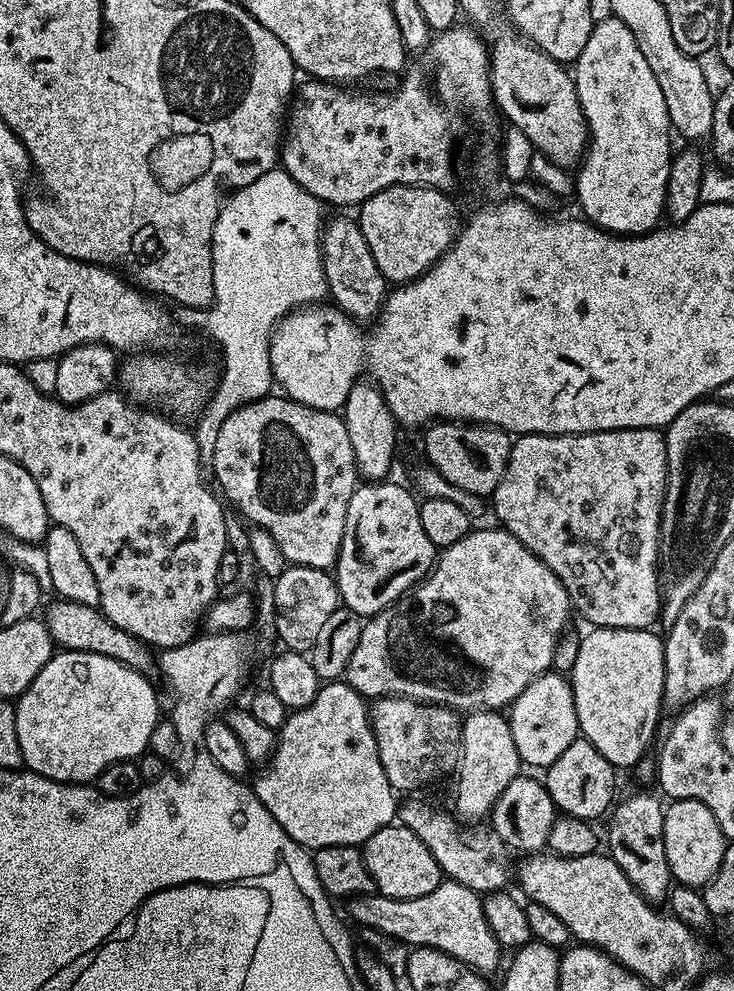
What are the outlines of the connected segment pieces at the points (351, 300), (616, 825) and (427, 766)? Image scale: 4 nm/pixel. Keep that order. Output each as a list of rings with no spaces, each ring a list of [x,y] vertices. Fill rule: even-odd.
[[[344,216],[337,220],[329,219],[322,229],[320,249],[331,303],[357,322],[375,321],[384,306],[390,285],[382,270],[378,270],[378,262],[374,262],[374,254],[370,254],[370,246],[366,246],[366,238],[362,238],[359,223]]]
[[[636,792],[633,796],[617,799],[608,820],[608,848],[612,861],[619,866],[622,874],[630,878],[634,890],[653,906],[660,906],[668,899],[674,881],[672,871],[666,862],[664,841],[664,809],[659,795]],[[660,799],[660,800],[659,800]],[[612,816],[612,817],[611,817]]]
[[[381,696],[371,705],[370,719],[372,733],[378,742],[378,758],[382,758],[382,770],[386,770],[386,778],[397,793],[415,793],[412,792],[415,788],[424,788],[442,779],[447,772],[457,771],[462,720],[453,709],[444,708],[441,704],[421,704],[419,700],[407,700],[404,696]]]

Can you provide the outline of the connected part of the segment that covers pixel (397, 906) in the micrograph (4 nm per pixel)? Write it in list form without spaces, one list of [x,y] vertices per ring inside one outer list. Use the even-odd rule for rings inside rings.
[[[444,878],[440,885],[422,898],[390,898],[379,894],[354,896],[347,901],[348,916],[361,929],[373,928],[418,948],[437,948],[450,958],[458,958],[468,968],[489,974],[500,964],[502,947],[483,913],[481,893]]]

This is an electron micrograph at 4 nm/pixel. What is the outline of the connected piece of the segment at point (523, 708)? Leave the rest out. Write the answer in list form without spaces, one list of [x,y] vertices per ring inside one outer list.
[[[549,670],[542,673],[518,698],[513,700],[510,705],[510,715],[508,716],[508,725],[514,734],[514,746],[518,746],[518,754],[525,765],[533,764],[537,770],[543,770],[551,766],[554,758],[570,746],[580,736],[580,719],[578,710],[574,710],[574,694],[572,693],[572,681],[567,675],[559,676],[556,670]]]

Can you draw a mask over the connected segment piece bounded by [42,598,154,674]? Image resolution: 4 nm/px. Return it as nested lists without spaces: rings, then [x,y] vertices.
[[[59,598],[53,599],[53,601],[48,608],[48,613],[43,613],[42,616],[44,623],[48,625],[53,645],[69,652],[102,654],[106,658],[114,658],[118,662],[130,666],[135,672],[151,673],[151,668],[154,668],[154,656],[151,656],[153,653],[150,651],[149,645],[145,644],[143,640],[126,634],[126,630],[114,626],[104,617],[99,607],[82,606],[78,602]]]

